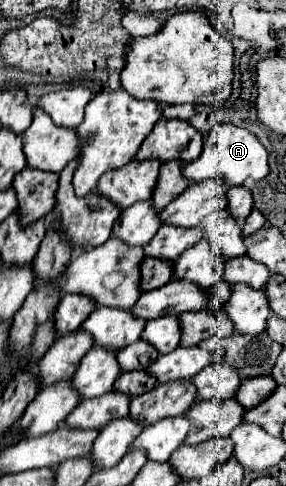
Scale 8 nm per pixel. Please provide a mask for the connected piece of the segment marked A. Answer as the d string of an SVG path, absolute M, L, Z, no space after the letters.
M230 123L216 125L204 139L204 147L198 159L190 161L184 165L184 177L188 177L192 183L216 177L216 175L226 175L226 185L248 185L252 187L256 181L264 179L270 173L268 167L268 151L264 145L248 131Z

